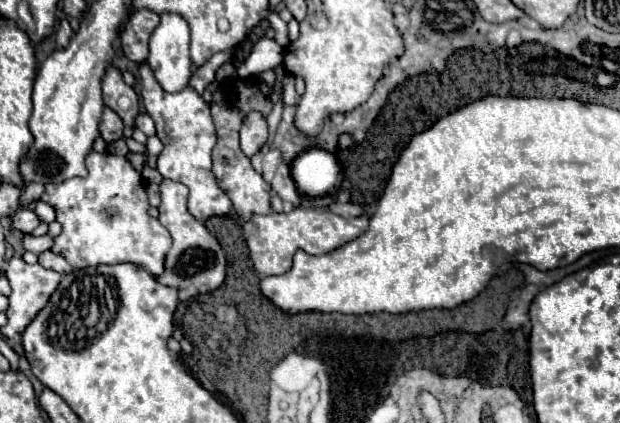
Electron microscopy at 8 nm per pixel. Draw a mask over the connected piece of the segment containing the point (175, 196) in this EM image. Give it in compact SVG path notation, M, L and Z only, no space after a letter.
M173 180L161 182L161 206L159 206L159 222L171 232L173 246L165 260L165 274L157 278L161 284L185 290L189 286L197 288L199 292L213 292L219 288L225 280L225 254L219 246L219 242L209 234L203 222L197 222L187 212L187 186Z

